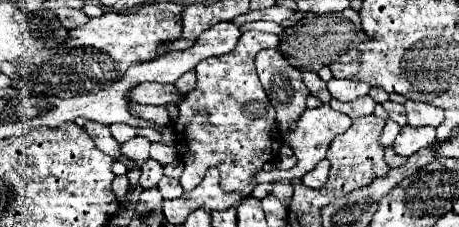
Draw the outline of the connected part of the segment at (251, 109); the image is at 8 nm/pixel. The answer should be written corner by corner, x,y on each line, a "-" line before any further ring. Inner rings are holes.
245,32
231,54
207,58
197,64
197,86
177,104
179,116
173,124
177,156
185,166
179,178
185,192
199,186
201,176
211,166
219,168
225,192
243,190
265,162
279,158
281,136
275,126
275,110
255,70
257,52
277,44
277,34

